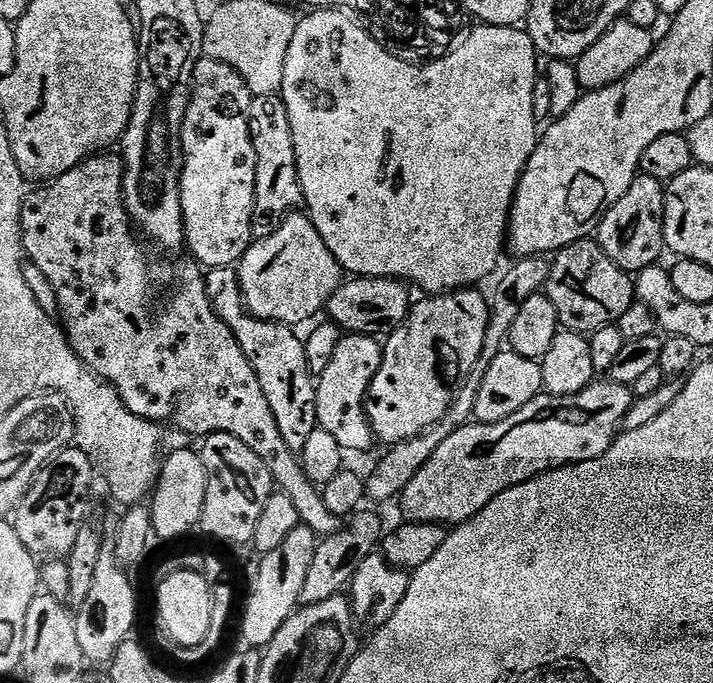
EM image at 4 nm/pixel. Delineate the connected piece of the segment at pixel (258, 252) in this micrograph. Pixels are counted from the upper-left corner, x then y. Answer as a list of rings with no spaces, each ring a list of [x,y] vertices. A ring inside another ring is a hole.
[[[293,214],[286,217],[274,230],[272,236],[257,239],[246,250],[238,265],[240,289],[244,295],[247,311],[260,320],[276,320],[280,324],[299,326],[303,320],[325,311],[329,298],[336,293],[342,283],[342,269],[334,254],[322,242],[322,234],[306,214]]]

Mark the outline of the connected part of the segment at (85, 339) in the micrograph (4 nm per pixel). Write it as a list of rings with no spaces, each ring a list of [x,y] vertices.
[[[112,154],[89,156],[87,160],[83,160],[78,166],[71,168],[69,172],[59,176],[57,180],[37,187],[40,188],[37,192],[29,191],[25,195],[24,205],[22,206],[20,230],[24,234],[24,256],[27,259],[32,259],[36,263],[37,270],[48,279],[48,284],[52,287],[53,294],[56,295],[56,304],[60,307],[61,317],[59,316],[59,319],[62,321],[64,331],[68,333],[68,340],[72,344],[72,348],[80,355],[82,362],[90,371],[101,376],[108,383],[116,385],[122,402],[134,414],[138,414],[142,418],[153,422],[161,422],[160,420],[170,419],[176,412],[177,426],[182,431],[189,432],[192,436],[203,438],[210,435],[211,432],[229,432],[237,436],[242,442],[246,442],[246,446],[250,446],[250,450],[254,450],[254,454],[258,454],[258,458],[262,458],[262,462],[266,462],[266,466],[272,472],[273,485],[294,502],[300,521],[305,527],[314,530],[322,538],[340,531],[344,525],[343,519],[332,514],[327,509],[319,487],[306,478],[304,467],[300,465],[297,453],[293,452],[290,446],[287,445],[286,438],[276,421],[274,410],[270,410],[270,402],[258,382],[258,374],[254,374],[254,366],[250,366],[246,354],[242,354],[242,346],[238,346],[238,342],[234,338],[228,324],[225,320],[221,320],[214,309],[212,309],[212,303],[204,285],[204,276],[199,267],[191,266],[192,268],[181,270],[180,284],[174,285],[169,290],[168,301],[164,304],[165,310],[168,311],[168,317],[165,320],[156,320],[155,314],[152,313],[156,308],[156,288],[152,285],[152,268],[148,265],[148,256],[144,253],[143,246],[140,245],[141,237],[138,235],[132,218],[128,214],[127,206],[124,205],[124,158],[120,154],[116,154],[116,156],[108,155]]]

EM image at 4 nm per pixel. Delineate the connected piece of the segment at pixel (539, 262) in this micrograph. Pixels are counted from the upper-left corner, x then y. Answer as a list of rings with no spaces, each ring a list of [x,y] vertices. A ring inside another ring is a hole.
[[[526,256],[515,262],[517,264],[497,282],[496,293],[491,293],[488,333],[476,369],[460,385],[460,393],[454,398],[450,410],[438,423],[422,430],[422,434],[418,434],[414,438],[391,445],[385,451],[388,453],[373,466],[372,473],[367,473],[366,496],[369,501],[383,502],[397,499],[403,493],[405,486],[412,481],[414,474],[418,474],[418,470],[422,470],[422,466],[426,466],[426,462],[430,462],[434,450],[438,450],[438,446],[442,446],[442,442],[446,442],[446,438],[450,438],[450,434],[454,434],[454,430],[458,430],[475,417],[478,388],[482,386],[484,372],[490,366],[490,362],[494,362],[494,358],[498,358],[498,354],[505,347],[508,331],[510,326],[514,326],[514,318],[518,318],[518,310],[522,310],[522,302],[526,302],[526,298],[537,295],[548,282],[550,264],[547,259],[539,256]]]

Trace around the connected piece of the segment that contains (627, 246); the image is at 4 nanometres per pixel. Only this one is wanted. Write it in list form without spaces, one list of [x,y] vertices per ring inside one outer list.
[[[643,174],[637,175],[630,190],[626,190],[626,194],[622,194],[622,198],[618,198],[618,202],[614,202],[614,206],[610,206],[607,214],[600,219],[598,242],[602,246],[602,250],[606,250],[609,258],[629,274],[641,272],[643,268],[657,263],[661,259],[660,255],[665,255],[665,187],[666,184],[663,180],[650,178]]]

